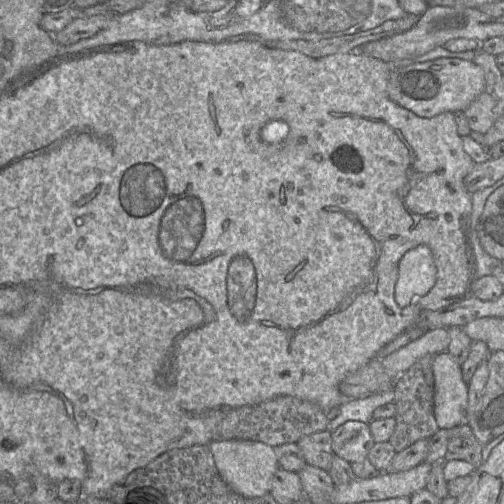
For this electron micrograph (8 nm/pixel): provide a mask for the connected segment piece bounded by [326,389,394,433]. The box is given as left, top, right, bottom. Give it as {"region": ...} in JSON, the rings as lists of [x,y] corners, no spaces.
{"region":[[[393,389],[371,395],[364,399],[346,400],[339,407],[338,414],[328,422],[326,431],[332,433],[347,421],[360,421],[370,424],[373,420],[372,414],[374,410],[393,401]]]}

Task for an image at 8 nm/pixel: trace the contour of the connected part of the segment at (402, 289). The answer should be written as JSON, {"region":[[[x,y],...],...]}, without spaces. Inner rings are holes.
{"region":[[[421,244],[408,250],[401,258],[395,284],[395,301],[400,307],[426,295],[435,285],[437,269],[433,254],[427,245]]]}

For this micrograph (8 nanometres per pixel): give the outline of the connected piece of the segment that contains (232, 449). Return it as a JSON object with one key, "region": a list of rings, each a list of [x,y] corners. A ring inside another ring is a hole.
{"region":[[[245,440],[211,441],[208,446],[220,478],[235,493],[248,499],[269,493],[271,479],[279,468],[272,446]]]}

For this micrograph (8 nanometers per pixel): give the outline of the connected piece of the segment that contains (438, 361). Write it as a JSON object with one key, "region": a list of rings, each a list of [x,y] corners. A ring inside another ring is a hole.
{"region":[[[446,351],[433,358],[434,416],[440,429],[455,428],[467,421],[468,384],[463,380],[462,366]]]}

